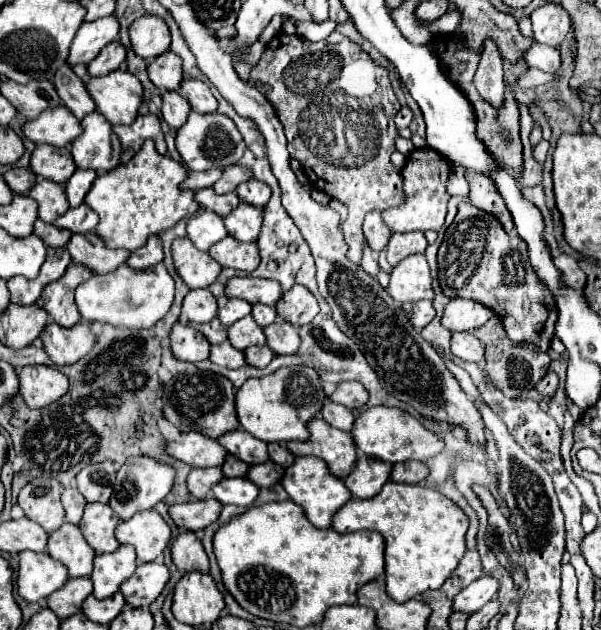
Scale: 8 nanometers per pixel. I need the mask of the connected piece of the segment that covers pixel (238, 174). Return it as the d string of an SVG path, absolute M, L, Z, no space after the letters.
M231 165L231 167L225 167L221 179L213 185L213 191L223 195L223 193L231 193L235 191L235 187L243 181L249 181L251 179L251 171L241 167L241 165Z

